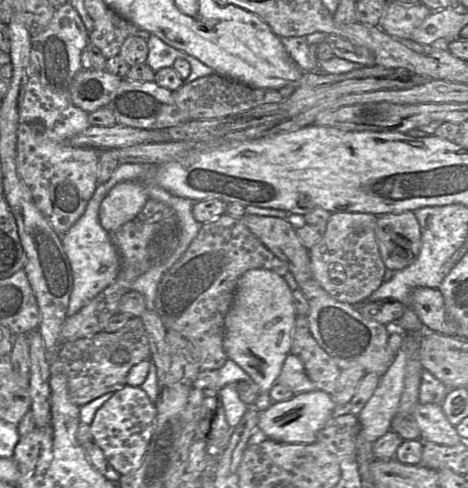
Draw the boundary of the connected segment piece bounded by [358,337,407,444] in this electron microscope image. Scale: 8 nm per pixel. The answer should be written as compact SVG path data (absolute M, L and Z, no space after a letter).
M404 337L402 347L396 353L394 361L358 415L359 437L362 441L373 444L391 430L391 422L397 415L403 391L406 362Z

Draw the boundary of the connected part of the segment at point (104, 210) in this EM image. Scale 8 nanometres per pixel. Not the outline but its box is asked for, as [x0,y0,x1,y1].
[100,181,148,233]

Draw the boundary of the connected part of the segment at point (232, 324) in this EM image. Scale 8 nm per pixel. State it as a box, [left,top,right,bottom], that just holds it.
[223,269,296,393]

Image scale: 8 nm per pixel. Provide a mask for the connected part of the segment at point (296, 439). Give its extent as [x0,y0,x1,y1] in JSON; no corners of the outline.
[258,390,338,444]

